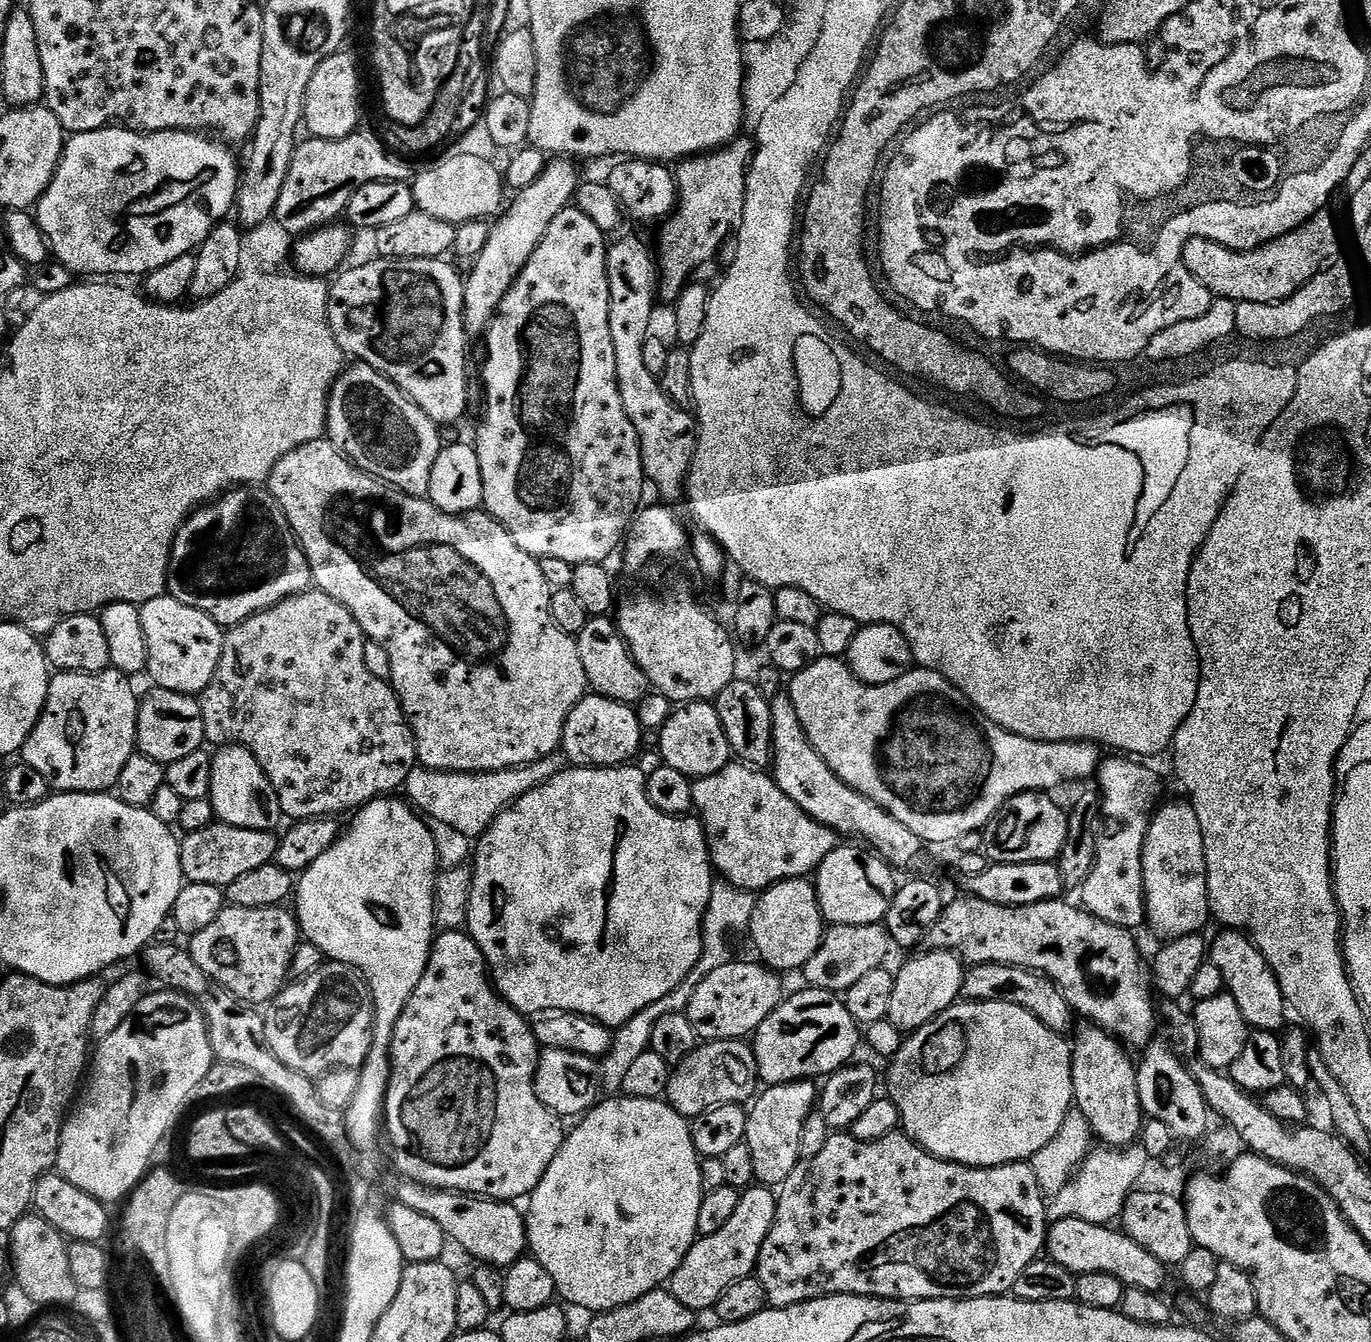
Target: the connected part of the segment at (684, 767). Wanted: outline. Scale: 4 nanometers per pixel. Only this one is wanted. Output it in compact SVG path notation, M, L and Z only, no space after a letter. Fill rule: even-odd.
M693 702L679 705L668 721L658 730L660 736L660 760L674 770L693 778L718 774L728 764L733 763L732 747L722 730L722 718L712 702Z

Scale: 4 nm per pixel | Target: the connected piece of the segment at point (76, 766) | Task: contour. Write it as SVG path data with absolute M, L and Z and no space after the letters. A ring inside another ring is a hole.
M110 667L105 672L56 672L48 682L48 697L42 714L22 749L23 763L38 770L57 793L103 792L115 789L122 766L137 751L136 719L140 700L132 689L133 681Z

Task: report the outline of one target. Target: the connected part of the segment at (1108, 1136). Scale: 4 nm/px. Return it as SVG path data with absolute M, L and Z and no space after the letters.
M1084 1022L1075 1029L1072 1046L1072 1098L1074 1106L1086 1114L1086 1122L1090 1122L1092 1135L1101 1145L1110 1148L1126 1148L1135 1145L1140 1138L1140 1130L1146 1119L1138 1098L1137 1065L1132 1064L1129 1049L1116 1037L1102 1029L1099 1025Z

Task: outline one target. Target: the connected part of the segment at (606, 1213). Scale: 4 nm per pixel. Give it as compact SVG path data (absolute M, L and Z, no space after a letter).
M621 1095L619 1098L601 1099L579 1121L576 1129L569 1131L564 1138L564 1145L554 1154L554 1162L550 1162L550 1170L542 1174L542 1182L532 1192L527 1201L526 1219L528 1229L528 1245L531 1259L542 1262L543 1268L554 1278L556 1295L562 1301L569 1300L580 1308L585 1308L588 1314L609 1312L618 1306L626 1306L656 1288L667 1285L672 1275L682 1266L682 1258L690 1251L698 1239L698 1210L702 1206L705 1190L702 1186L700 1161L702 1159L696 1151L692 1141L692 1129L685 1117L678 1115L664 1100L647 1100Z

